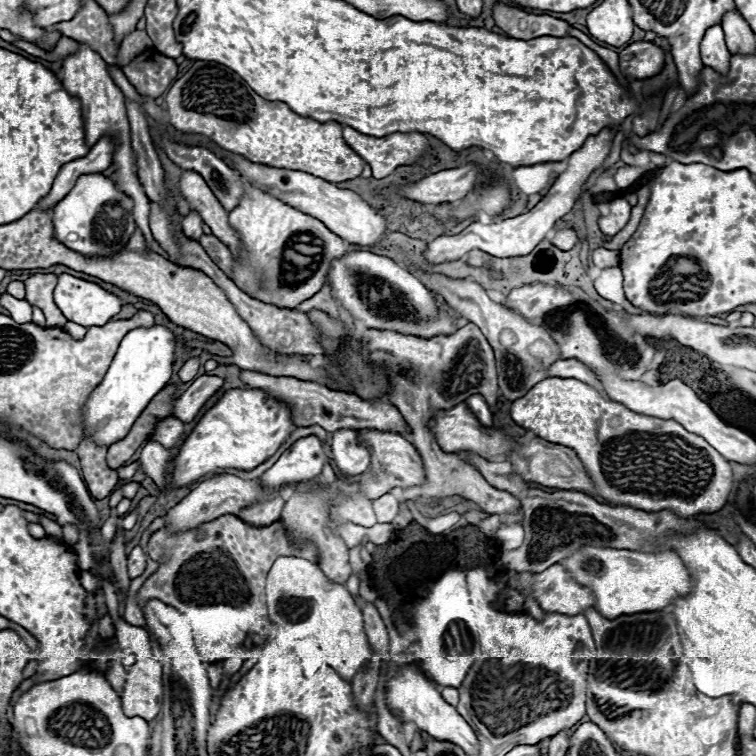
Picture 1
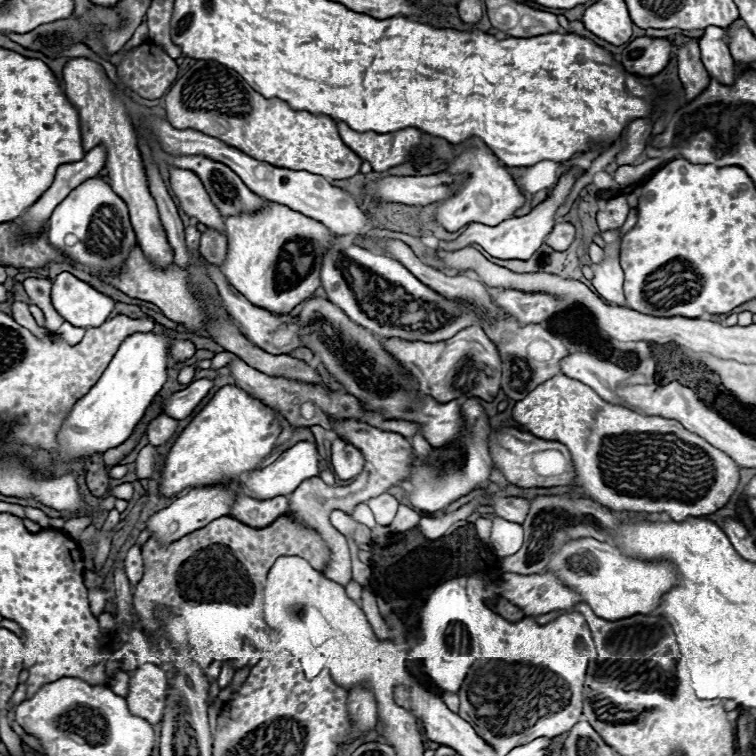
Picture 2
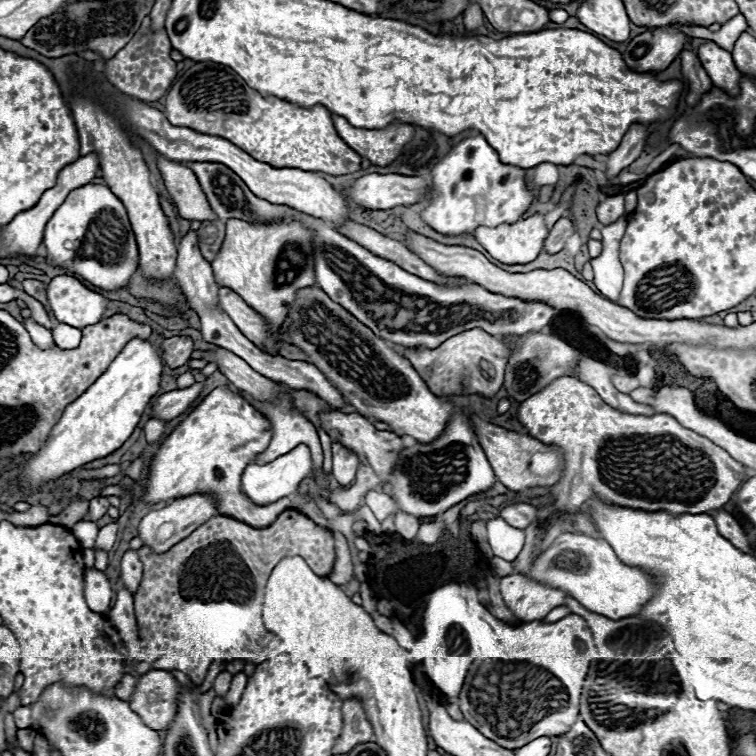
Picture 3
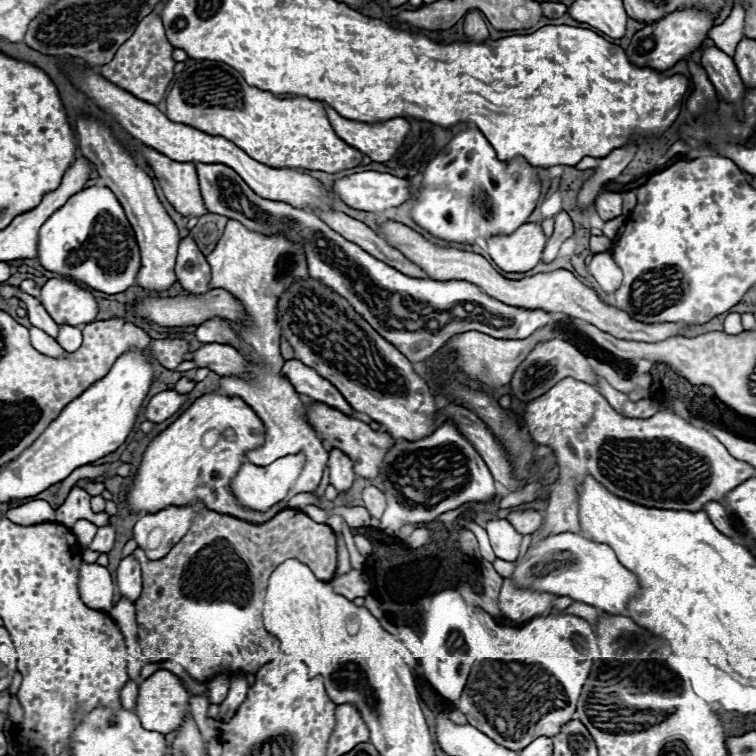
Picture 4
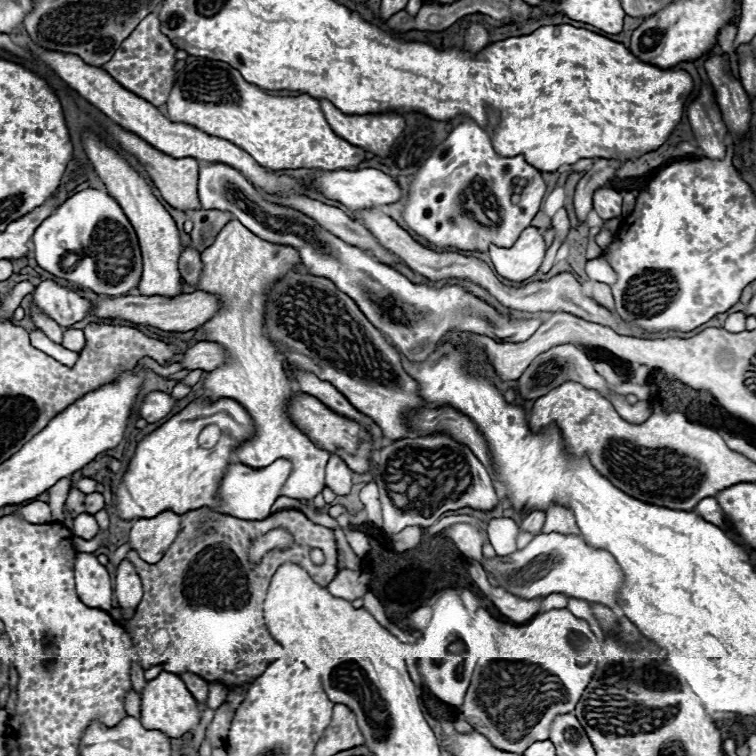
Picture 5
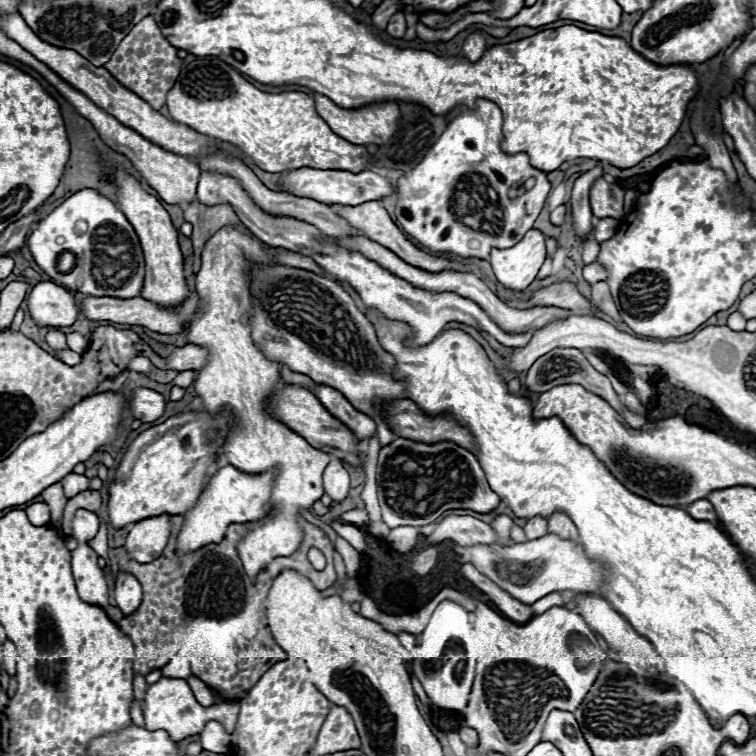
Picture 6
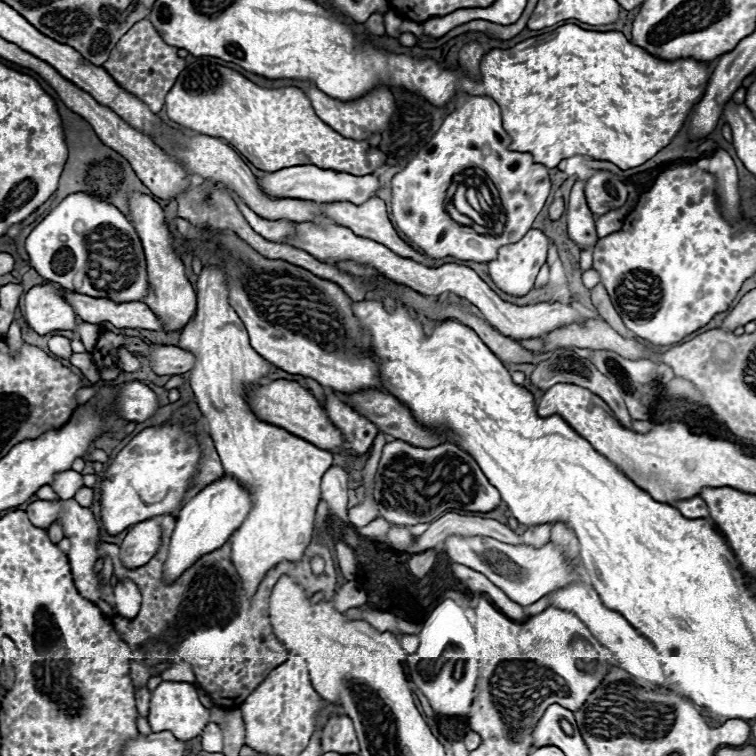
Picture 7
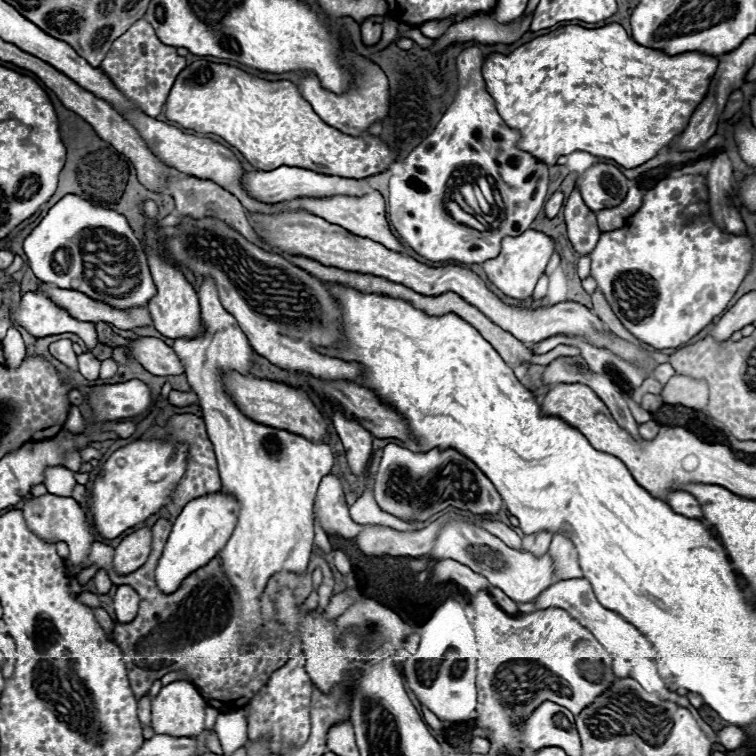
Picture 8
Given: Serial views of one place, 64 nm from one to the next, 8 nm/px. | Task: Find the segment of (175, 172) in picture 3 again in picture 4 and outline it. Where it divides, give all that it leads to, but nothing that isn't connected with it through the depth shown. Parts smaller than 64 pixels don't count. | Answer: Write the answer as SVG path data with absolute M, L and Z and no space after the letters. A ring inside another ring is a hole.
M140 144L136 146L142 158L152 168L156 180L160 182L160 188L166 196L166 200L184 216L200 216L208 210L204 208L200 188L198 188L198 176L194 162L172 162L170 158L164 158L164 154Z

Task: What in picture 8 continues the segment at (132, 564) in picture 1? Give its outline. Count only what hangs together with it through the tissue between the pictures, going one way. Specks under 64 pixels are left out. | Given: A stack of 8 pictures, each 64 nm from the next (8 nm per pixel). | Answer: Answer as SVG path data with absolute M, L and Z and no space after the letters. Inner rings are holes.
M118 586L114 594L114 614L116 622L132 622L138 610L138 594L130 586Z

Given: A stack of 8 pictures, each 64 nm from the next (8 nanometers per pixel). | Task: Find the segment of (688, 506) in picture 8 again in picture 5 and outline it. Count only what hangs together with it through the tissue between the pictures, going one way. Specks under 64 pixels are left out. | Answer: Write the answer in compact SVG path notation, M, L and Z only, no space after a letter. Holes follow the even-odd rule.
M704 498L702 502L698 502L698 506L694 506L694 512L696 512L700 518L704 518L704 520L720 526L720 528L726 528L726 526L724 526L722 512L720 512L720 506L718 506L718 502L716 502L714 498Z

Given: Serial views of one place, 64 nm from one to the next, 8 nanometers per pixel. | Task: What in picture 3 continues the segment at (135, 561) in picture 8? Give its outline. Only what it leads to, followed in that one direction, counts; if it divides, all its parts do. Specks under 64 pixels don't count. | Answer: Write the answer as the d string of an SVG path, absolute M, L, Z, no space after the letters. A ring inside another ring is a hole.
M192 494L180 500L174 500L172 504L160 508L160 510L150 510L138 526L138 536L144 542L144 546L150 546L150 550L154 554L164 554L166 550L170 550L176 542L180 542L182 538L186 538L192 530L196 530L196 526L200 526L200 522L206 522L210 516L218 514L214 502L210 496L204 494Z

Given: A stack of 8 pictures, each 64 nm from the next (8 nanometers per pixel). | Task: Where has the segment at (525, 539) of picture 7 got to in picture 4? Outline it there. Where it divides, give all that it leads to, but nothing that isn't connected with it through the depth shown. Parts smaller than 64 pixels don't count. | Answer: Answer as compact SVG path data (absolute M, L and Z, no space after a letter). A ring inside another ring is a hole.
M516 510L516 512L510 512L508 520L522 534L532 534L532 532L536 532L542 526L542 514L536 512L536 510Z

